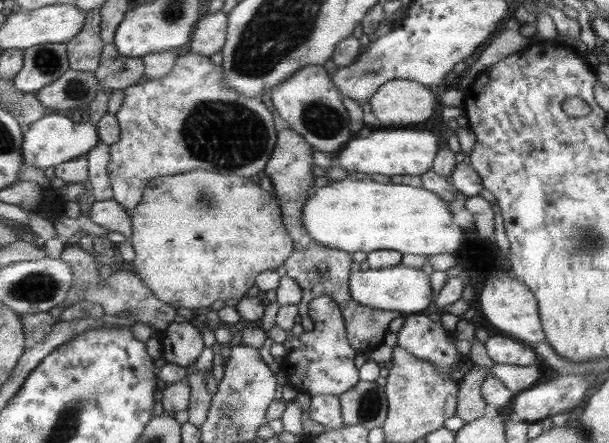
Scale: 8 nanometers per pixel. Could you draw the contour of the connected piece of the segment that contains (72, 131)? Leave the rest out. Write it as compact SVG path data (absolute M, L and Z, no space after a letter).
M49 111L43 118L23 128L22 157L24 164L45 170L49 166L56 167L65 161L85 157L97 142L99 142L97 129L87 117L75 122L67 113Z

